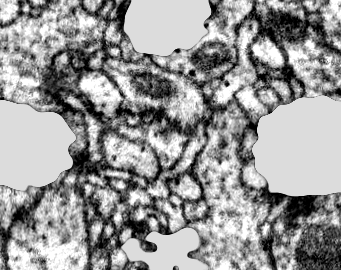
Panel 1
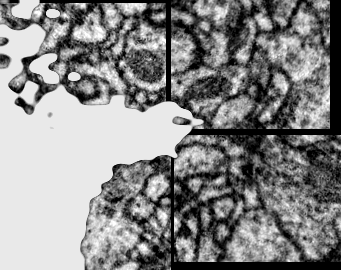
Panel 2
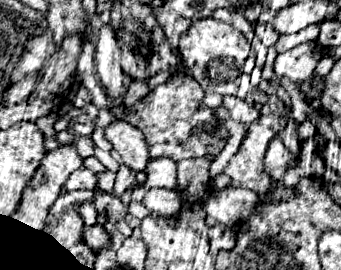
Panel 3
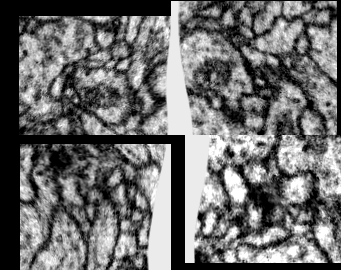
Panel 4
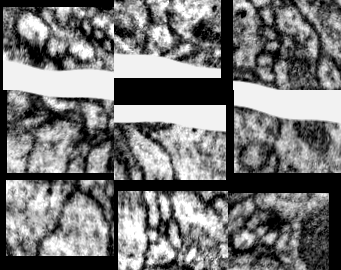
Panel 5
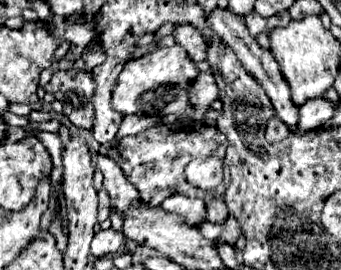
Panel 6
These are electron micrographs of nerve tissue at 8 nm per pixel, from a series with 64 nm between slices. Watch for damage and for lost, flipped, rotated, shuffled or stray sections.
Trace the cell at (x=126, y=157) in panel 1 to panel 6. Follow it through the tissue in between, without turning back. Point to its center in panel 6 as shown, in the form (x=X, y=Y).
(x=144, y=224)

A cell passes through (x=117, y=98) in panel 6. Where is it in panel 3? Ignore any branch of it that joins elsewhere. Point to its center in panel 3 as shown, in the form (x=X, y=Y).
(x=222, y=60)

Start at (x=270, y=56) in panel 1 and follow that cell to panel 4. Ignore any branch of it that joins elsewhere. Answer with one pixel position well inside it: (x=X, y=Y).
(x=281, y=42)

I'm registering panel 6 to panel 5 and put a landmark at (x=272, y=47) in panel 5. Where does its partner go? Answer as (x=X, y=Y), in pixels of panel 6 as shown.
(x=222, y=103)

